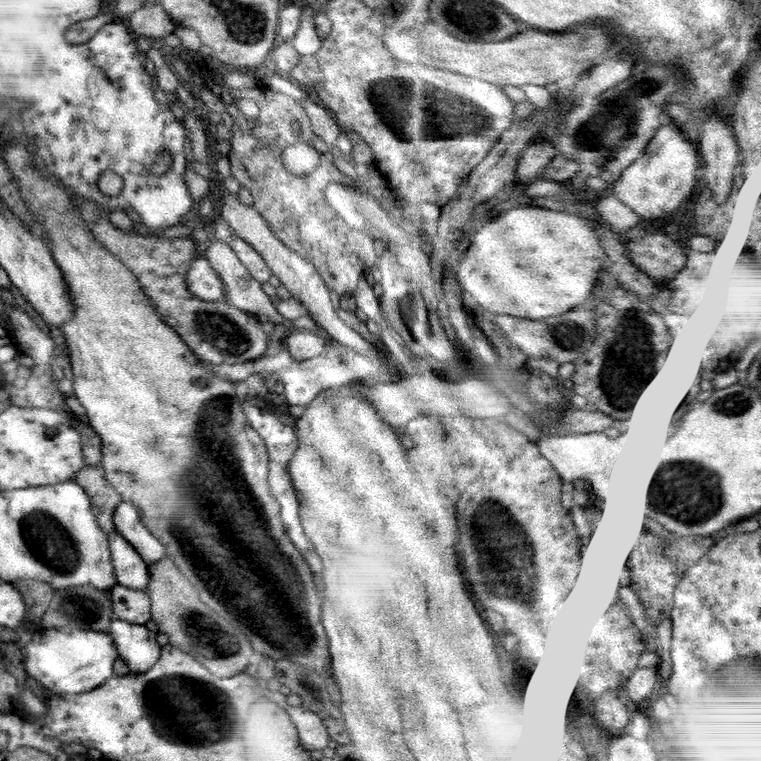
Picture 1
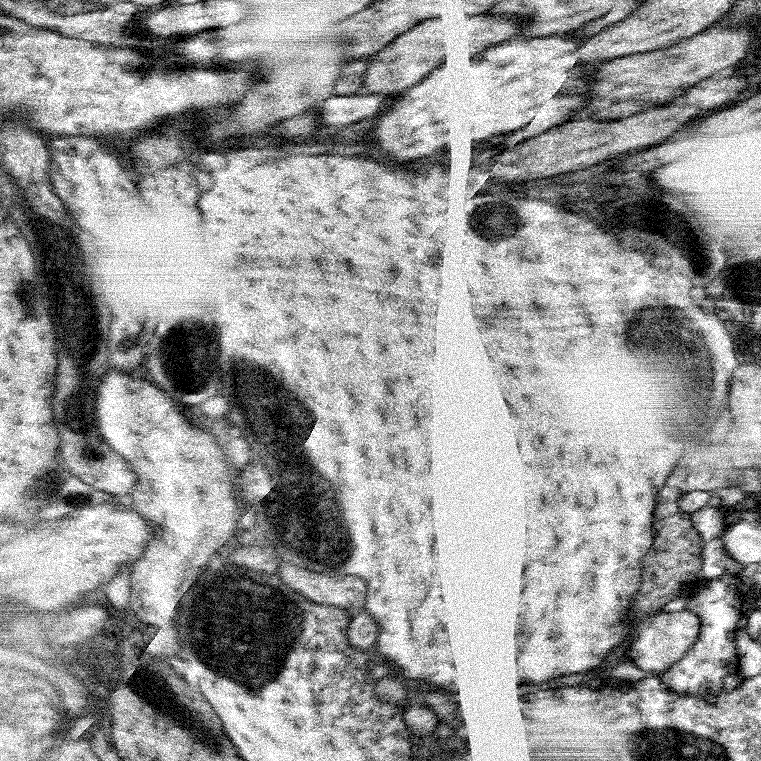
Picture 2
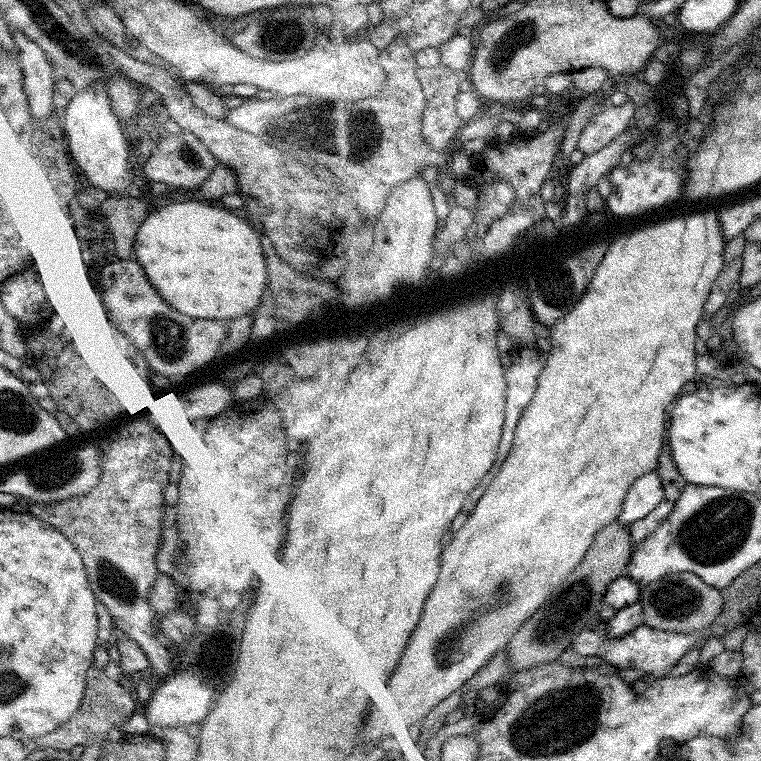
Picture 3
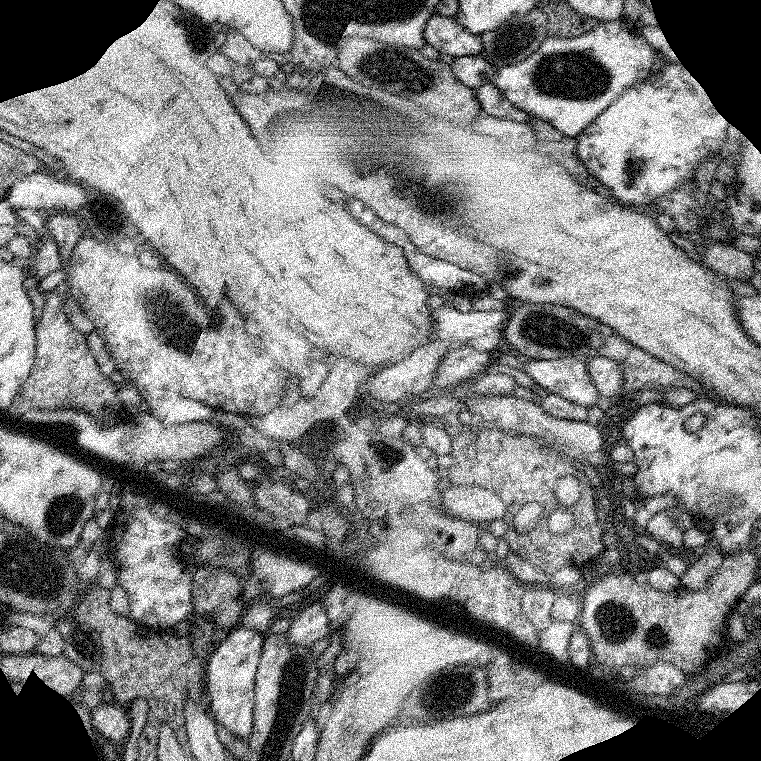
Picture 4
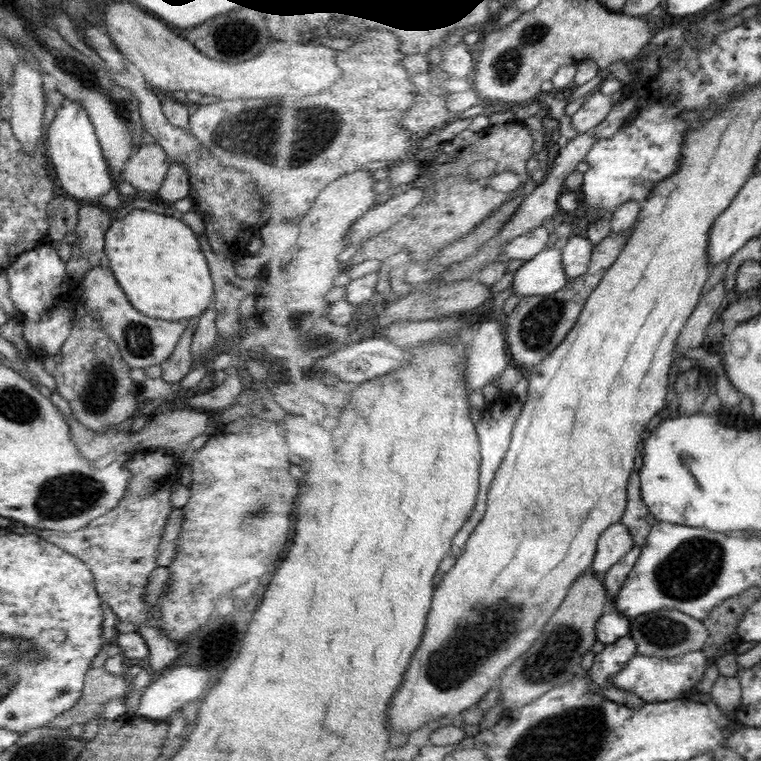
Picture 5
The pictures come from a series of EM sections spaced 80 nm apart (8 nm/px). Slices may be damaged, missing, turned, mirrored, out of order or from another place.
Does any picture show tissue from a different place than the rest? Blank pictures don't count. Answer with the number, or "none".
2

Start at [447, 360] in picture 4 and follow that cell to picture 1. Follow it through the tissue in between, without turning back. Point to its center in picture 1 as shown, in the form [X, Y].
[301, 345]

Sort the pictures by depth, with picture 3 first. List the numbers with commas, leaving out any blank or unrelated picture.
3, 5, 4, 1

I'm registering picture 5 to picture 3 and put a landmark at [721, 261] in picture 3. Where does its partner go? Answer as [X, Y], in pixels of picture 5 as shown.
[713, 273]

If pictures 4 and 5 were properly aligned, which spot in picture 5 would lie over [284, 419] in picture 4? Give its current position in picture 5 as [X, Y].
[254, 400]

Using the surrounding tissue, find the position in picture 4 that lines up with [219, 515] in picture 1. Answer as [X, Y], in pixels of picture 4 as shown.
[431, 181]

